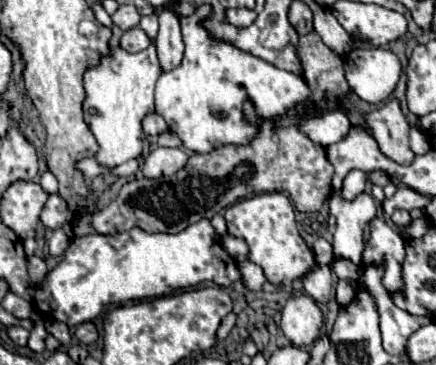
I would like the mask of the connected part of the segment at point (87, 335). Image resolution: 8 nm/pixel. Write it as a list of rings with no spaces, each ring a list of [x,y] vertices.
[[[82,323],[82,325],[78,325],[74,335],[76,335],[78,341],[84,343],[84,345],[90,345],[90,343],[94,343],[94,341],[98,339],[98,331],[96,331],[94,323]]]

